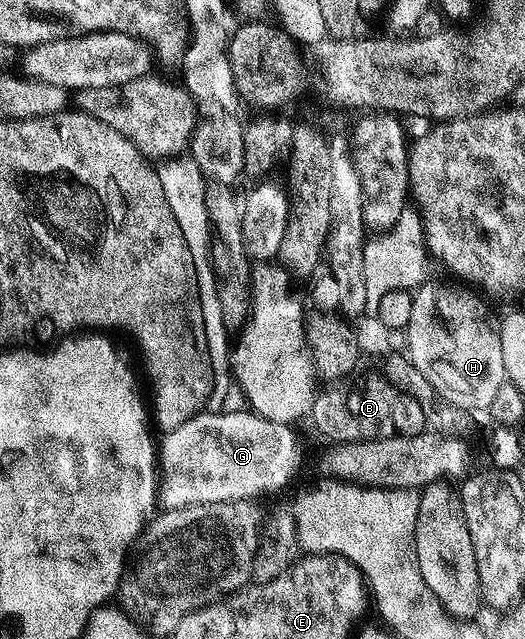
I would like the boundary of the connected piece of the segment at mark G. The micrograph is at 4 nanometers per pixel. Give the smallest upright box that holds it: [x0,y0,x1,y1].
[158,411,304,510]

